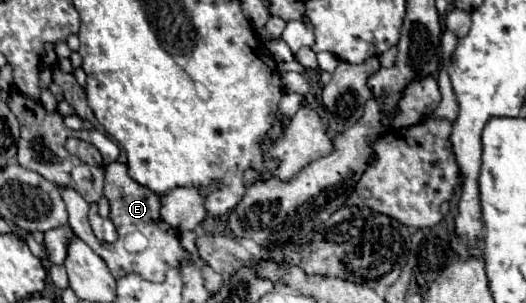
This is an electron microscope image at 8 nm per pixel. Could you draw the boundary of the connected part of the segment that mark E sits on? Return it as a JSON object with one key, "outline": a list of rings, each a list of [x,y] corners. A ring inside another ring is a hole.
{"outline":[[[109,163],[105,167],[105,197],[109,201],[111,207],[111,221],[117,227],[119,239],[115,243],[103,243],[99,239],[95,239],[91,225],[87,221],[87,213],[89,213],[89,203],[73,189],[63,189],[61,197],[67,205],[67,213],[69,213],[69,225],[75,229],[75,235],[81,237],[111,269],[113,277],[125,277],[129,273],[137,273],[139,277],[143,277],[145,281],[155,281],[155,283],[163,283],[165,281],[165,273],[171,267],[181,267],[181,261],[185,261],[189,257],[189,253],[181,247],[179,243],[179,233],[165,223],[163,219],[159,219],[159,197],[155,193],[151,193],[149,189],[143,189],[141,185],[137,185],[129,175],[127,175],[127,165],[123,163]],[[135,231],[143,233],[135,239]]]}

